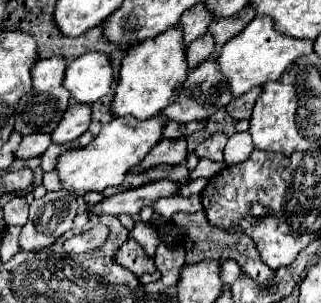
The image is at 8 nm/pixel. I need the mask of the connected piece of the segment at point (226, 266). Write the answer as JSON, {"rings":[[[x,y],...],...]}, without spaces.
{"rings":[[[221,258],[219,260],[219,276],[221,276],[221,282],[223,284],[233,284],[241,274],[241,268],[235,260],[231,258]]]}

